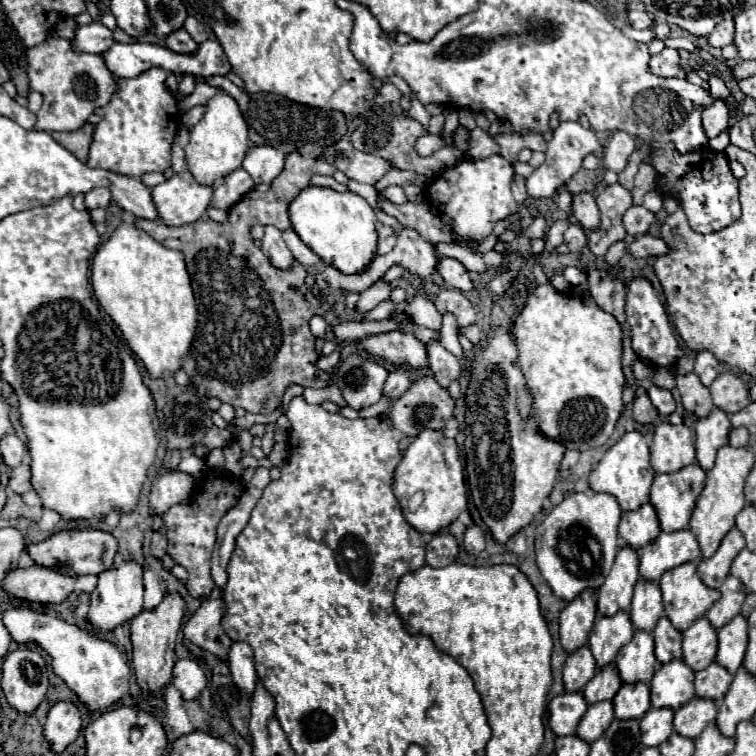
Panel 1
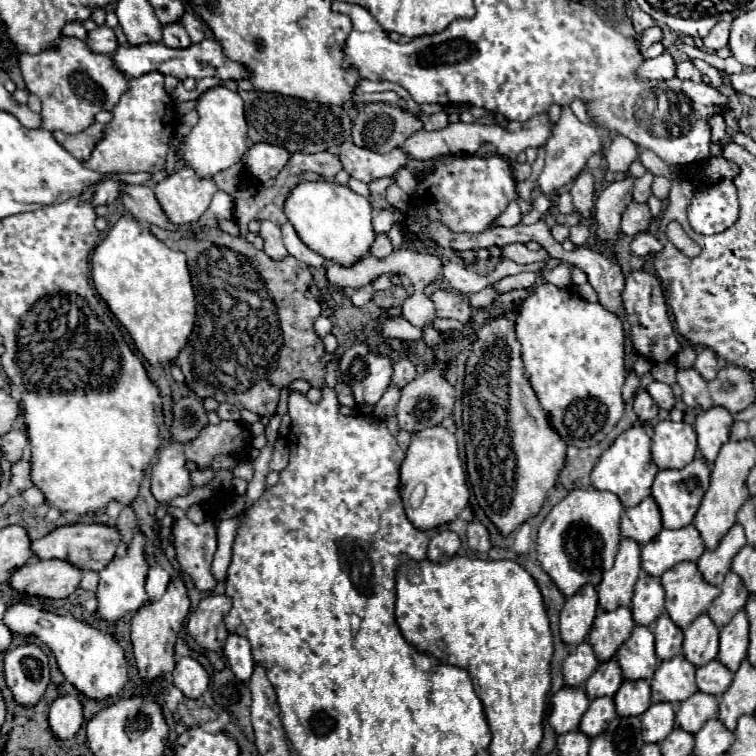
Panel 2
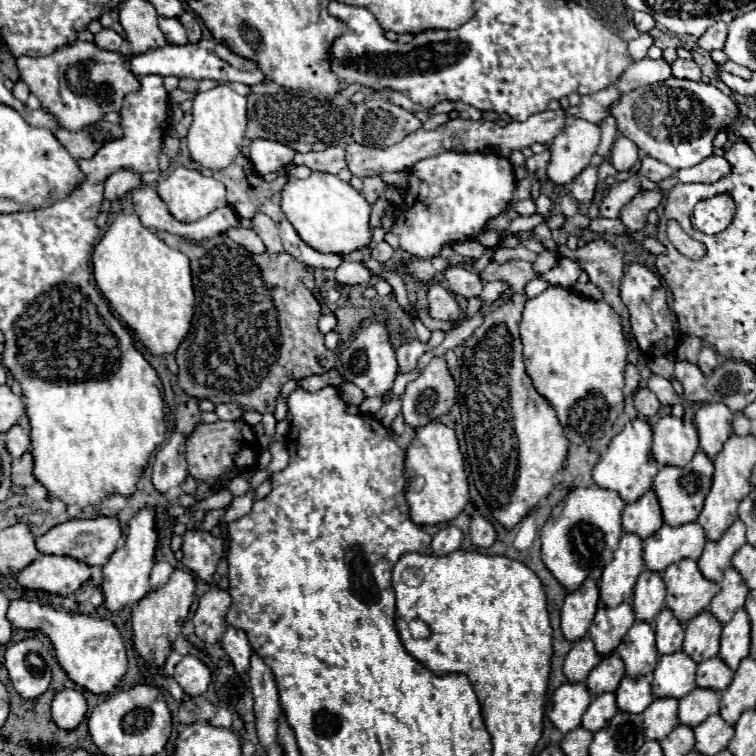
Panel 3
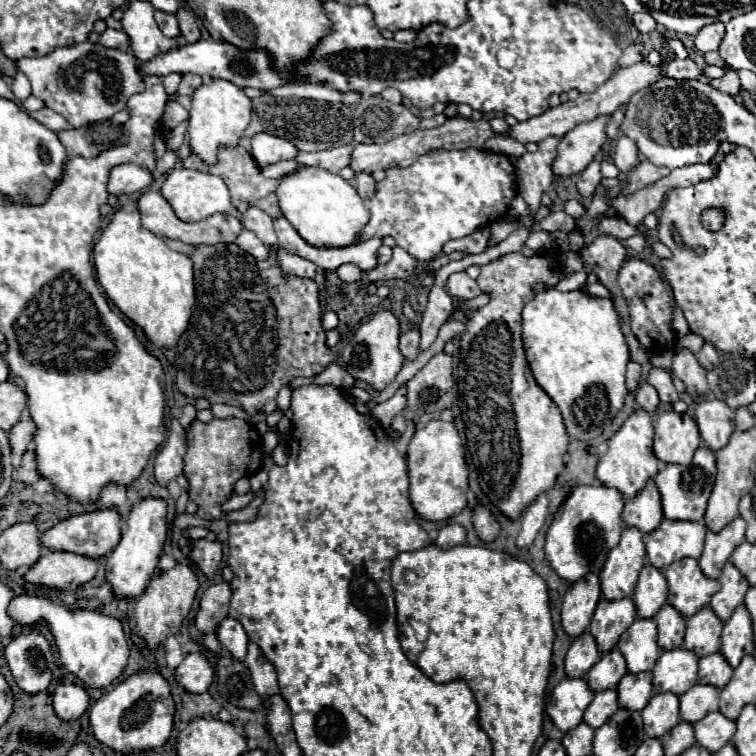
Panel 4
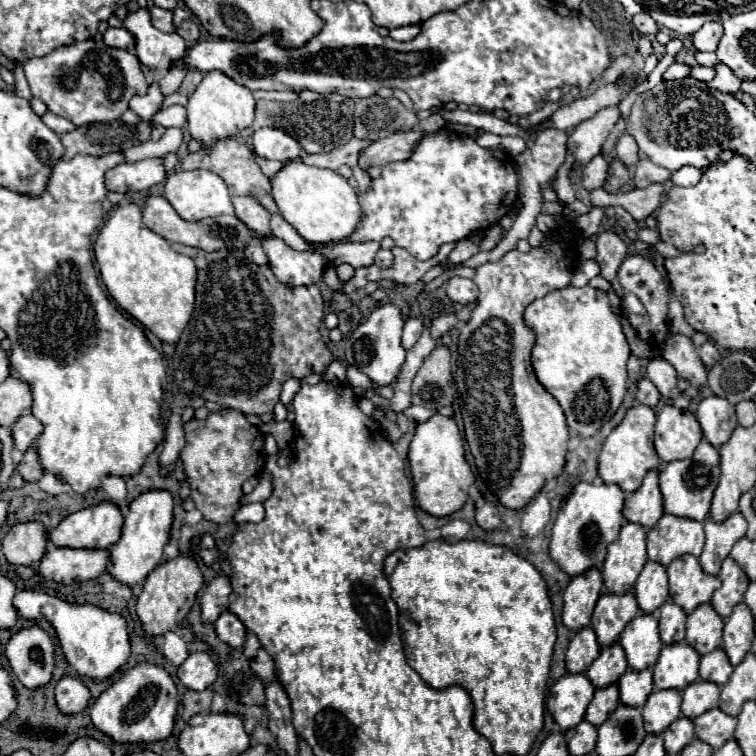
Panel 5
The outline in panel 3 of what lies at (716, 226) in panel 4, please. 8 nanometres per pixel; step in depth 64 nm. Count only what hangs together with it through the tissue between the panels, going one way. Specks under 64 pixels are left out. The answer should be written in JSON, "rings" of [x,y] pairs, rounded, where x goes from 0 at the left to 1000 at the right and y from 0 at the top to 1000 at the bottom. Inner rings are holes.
{"rings":[[[950,257],[937,265],[926,265],[915,280],[915,299],[931,310],[950,310],[971,291],[971,265],[966,257]]]}

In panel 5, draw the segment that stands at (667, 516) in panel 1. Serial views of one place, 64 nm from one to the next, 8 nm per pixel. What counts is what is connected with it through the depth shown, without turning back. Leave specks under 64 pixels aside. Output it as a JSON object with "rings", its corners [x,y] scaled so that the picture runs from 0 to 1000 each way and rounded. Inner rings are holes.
{"rings":[[[929,585],[913,608],[878,614],[878,619],[873,622],[873,630],[870,630],[873,632],[873,648],[878,656],[878,677],[889,680],[889,683],[931,690],[937,683],[937,675],[939,675],[942,653],[944,653],[950,632],[952,632],[952,616],[950,614],[952,614],[950,595],[937,585]]]}

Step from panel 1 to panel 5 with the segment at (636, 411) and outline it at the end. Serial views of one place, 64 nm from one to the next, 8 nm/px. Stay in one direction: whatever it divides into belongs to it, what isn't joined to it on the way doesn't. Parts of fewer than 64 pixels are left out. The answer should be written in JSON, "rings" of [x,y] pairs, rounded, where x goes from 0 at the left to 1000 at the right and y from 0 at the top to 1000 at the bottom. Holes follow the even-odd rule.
{"rings":[[[849,500],[849,503],[844,505],[841,529],[844,529],[847,534],[854,534],[854,537],[860,537],[860,540],[868,540],[870,532],[873,532],[873,519],[870,519],[870,513],[868,513],[857,500]]]}

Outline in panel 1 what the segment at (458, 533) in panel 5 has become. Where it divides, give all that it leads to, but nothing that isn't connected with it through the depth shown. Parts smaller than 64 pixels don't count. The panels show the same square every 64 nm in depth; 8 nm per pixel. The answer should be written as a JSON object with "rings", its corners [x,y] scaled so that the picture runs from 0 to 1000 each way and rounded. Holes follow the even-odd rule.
{"rings":[[[582,704],[571,709],[571,714],[563,722],[563,746],[571,751],[593,749],[601,743],[603,733],[606,733],[603,712],[595,704]]]}

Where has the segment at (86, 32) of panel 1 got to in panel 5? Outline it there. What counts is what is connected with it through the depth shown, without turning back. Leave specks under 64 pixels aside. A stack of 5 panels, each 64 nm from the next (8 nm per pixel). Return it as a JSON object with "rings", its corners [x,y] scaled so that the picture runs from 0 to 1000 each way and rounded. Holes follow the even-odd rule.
{"rings":[[[143,37],[138,42],[138,58],[148,61],[148,63],[161,63],[161,66],[169,66],[169,69],[177,66],[175,45],[167,37]]]}

